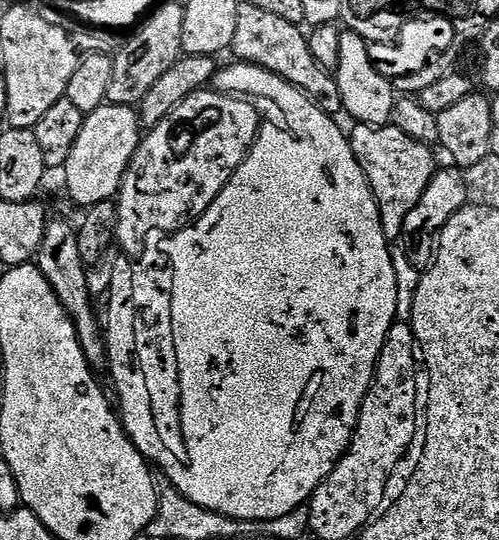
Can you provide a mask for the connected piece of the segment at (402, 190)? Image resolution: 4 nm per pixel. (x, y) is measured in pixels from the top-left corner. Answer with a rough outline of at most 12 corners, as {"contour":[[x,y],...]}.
{"contour":[[392,124],[355,125],[350,147],[387,238],[434,176],[435,151]]}

